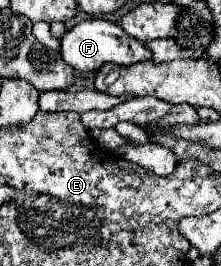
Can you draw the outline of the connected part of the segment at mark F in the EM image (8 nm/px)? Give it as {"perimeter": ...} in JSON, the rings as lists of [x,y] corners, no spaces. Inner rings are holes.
{"perimeter":[[[88,19],[74,25],[62,37],[62,59],[80,73],[96,73],[104,63],[116,65],[134,65],[140,61],[150,61],[150,49],[138,39],[130,37],[120,25],[104,21],[104,19]]]}

